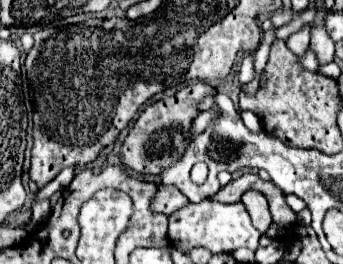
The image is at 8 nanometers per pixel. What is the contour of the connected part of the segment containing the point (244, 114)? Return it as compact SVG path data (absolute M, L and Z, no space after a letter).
M239 110L240 117L244 122L245 126L253 133L262 131L262 125L260 119L256 114L250 111Z

